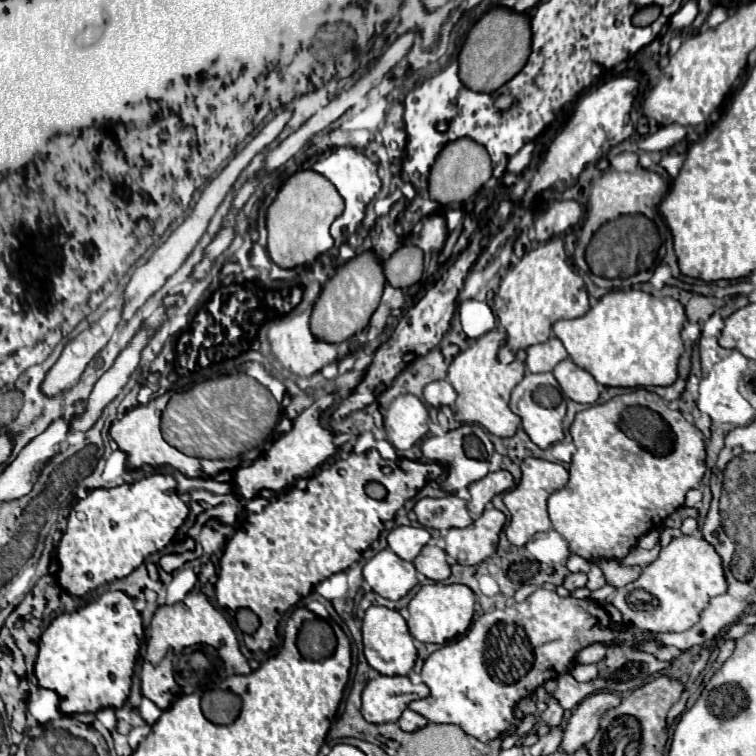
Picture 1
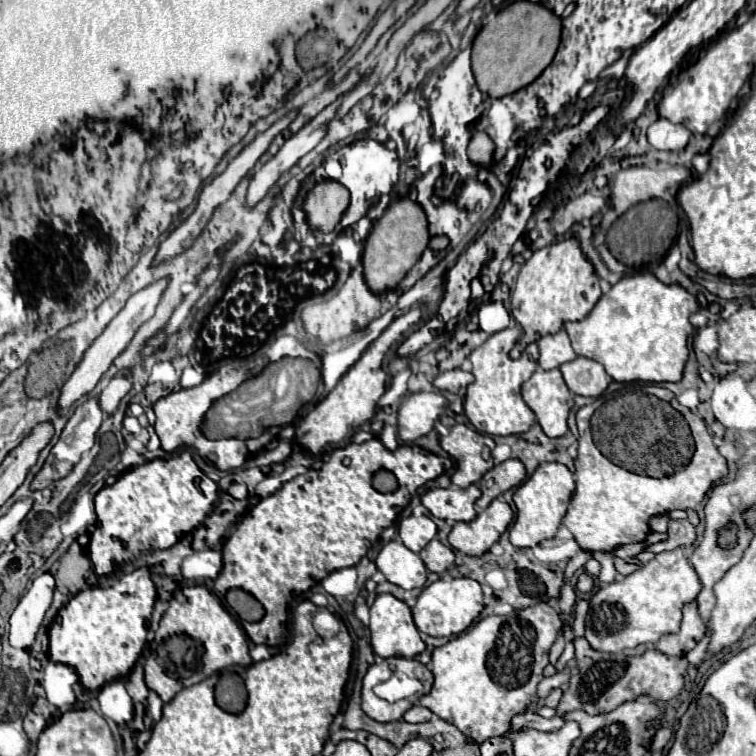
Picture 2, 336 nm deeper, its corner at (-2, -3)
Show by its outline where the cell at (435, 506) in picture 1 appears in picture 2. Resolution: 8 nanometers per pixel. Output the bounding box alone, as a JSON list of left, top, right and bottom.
[422,485,480,521]

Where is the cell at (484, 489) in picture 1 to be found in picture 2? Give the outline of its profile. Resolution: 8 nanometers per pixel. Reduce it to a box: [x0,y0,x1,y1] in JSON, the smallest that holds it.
[476,459,526,509]

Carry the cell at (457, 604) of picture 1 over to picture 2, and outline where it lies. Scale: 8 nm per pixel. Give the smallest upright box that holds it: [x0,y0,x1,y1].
[412,574,484,637]

